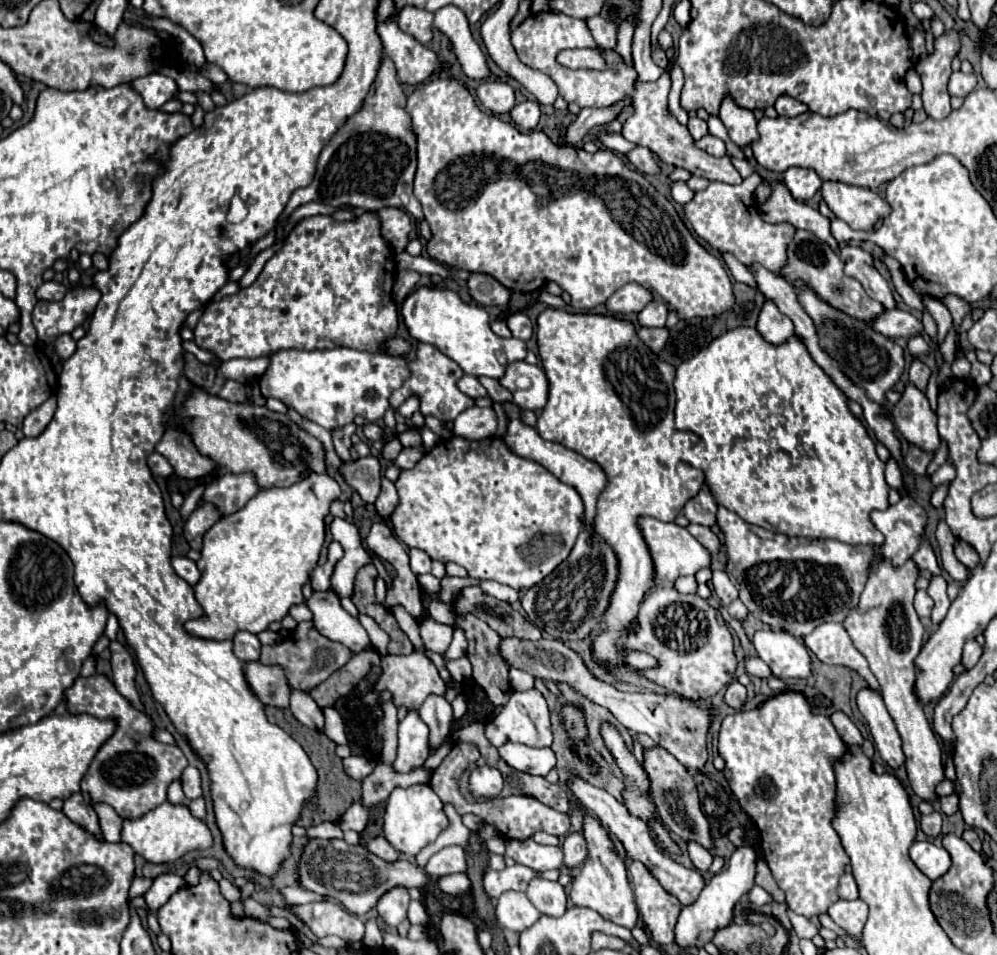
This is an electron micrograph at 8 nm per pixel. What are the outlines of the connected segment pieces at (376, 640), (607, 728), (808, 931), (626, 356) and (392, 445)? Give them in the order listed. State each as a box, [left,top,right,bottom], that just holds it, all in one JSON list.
[[359,613,387,655],[601,723,655,821],[787,909,818,939],[537,307,705,669],[383,437,403,461]]

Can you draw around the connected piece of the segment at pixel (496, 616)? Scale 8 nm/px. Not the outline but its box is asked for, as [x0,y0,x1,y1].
[453,587,541,641]

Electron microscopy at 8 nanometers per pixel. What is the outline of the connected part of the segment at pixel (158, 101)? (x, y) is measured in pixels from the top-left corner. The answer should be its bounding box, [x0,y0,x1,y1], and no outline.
[131,73,177,109]

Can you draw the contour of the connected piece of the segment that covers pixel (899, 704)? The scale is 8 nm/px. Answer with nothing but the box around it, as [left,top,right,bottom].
[843,561,945,801]

